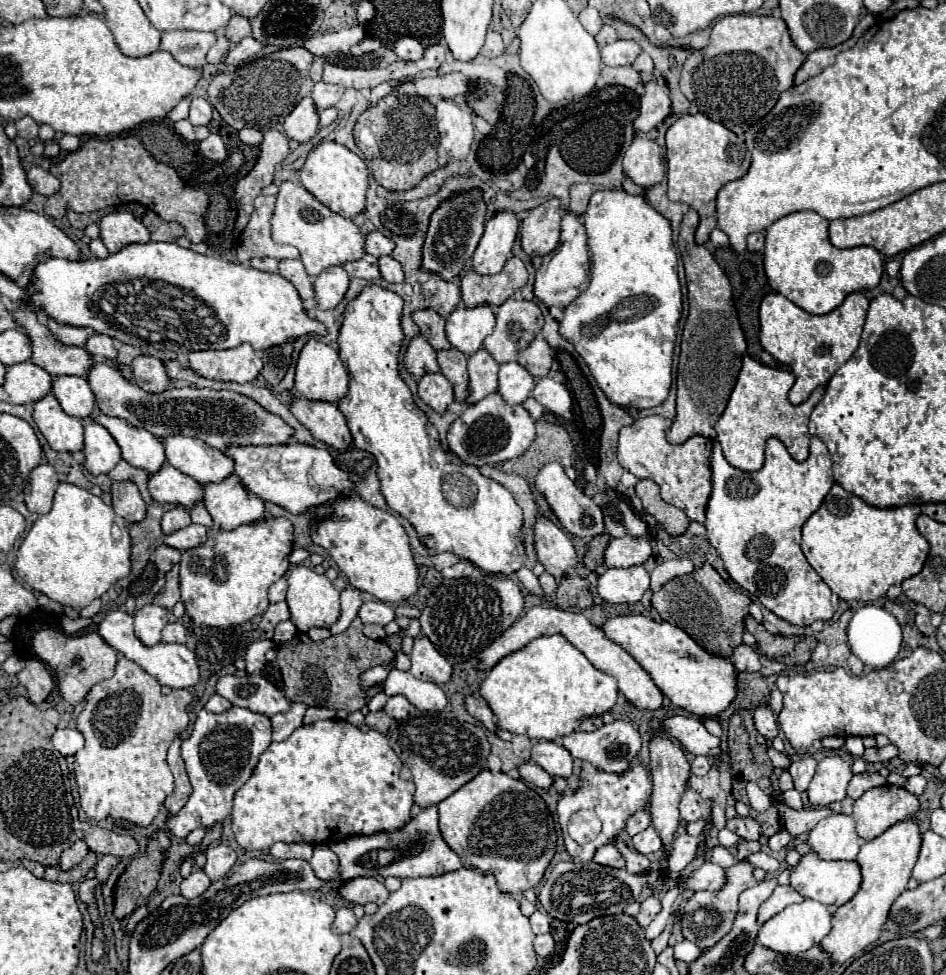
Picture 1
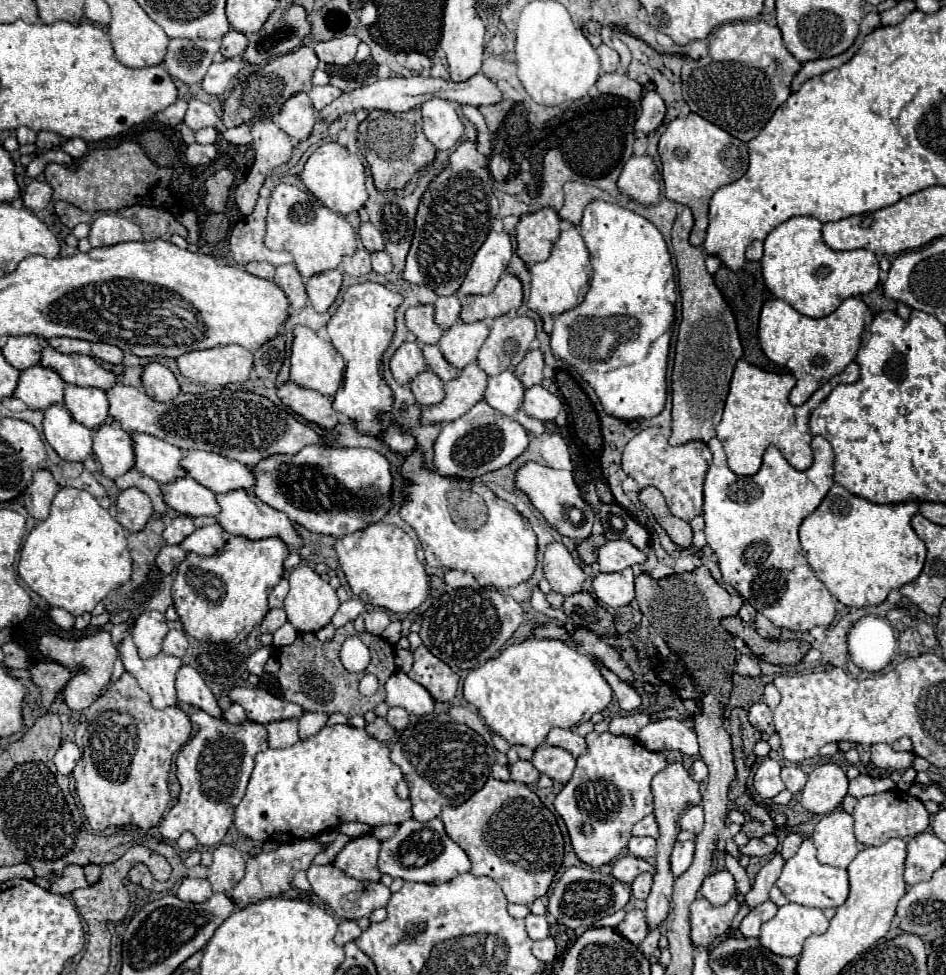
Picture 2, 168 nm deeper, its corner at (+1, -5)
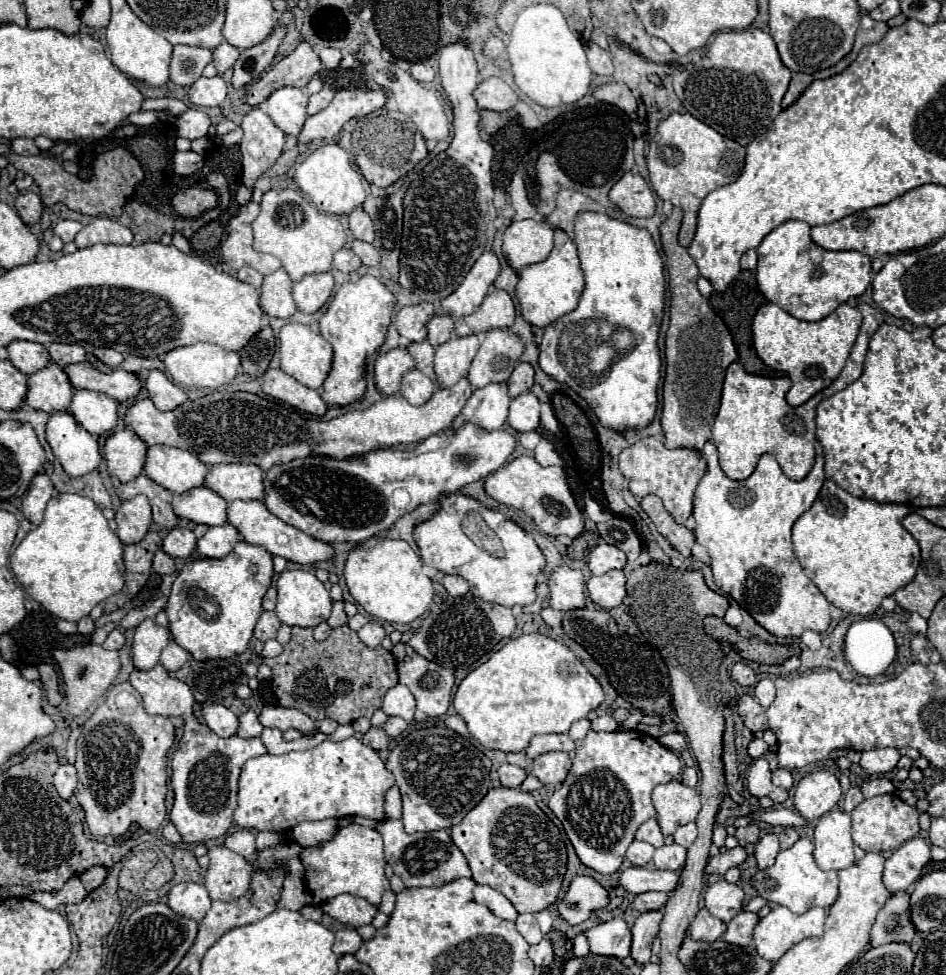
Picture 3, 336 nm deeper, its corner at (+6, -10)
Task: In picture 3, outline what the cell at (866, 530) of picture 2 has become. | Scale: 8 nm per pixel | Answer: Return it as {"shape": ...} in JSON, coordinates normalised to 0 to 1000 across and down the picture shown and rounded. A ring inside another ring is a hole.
{"shape":[[[873,492],[858,521],[852,523],[837,539],[841,572],[852,591],[865,601],[875,617],[896,630],[920,632],[930,622],[932,613],[943,611],[949,603],[962,599],[973,581],[973,560],[953,539],[953,531],[960,525],[962,521],[958,517],[930,517],[924,513],[905,511],[884,494]]]}

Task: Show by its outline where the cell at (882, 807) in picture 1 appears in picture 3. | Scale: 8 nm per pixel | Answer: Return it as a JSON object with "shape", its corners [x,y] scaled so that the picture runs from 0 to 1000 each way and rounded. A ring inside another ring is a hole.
{"shape":[[[932,814],[909,823],[901,833],[901,862],[913,874],[932,874],[947,872],[958,862],[966,859],[973,853],[970,847],[970,831],[953,823],[947,814]]]}

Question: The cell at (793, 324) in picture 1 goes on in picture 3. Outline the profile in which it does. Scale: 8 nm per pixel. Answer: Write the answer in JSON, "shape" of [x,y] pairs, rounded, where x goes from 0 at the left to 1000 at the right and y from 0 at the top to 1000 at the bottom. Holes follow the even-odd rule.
{"shape":[[[808,312],[797,324],[795,347],[799,363],[810,375],[827,379],[835,386],[837,398],[833,400],[831,410],[835,416],[846,416],[884,390],[899,365],[909,332],[911,322],[899,312],[888,312],[877,324],[865,330],[850,330],[835,324],[820,312]]]}

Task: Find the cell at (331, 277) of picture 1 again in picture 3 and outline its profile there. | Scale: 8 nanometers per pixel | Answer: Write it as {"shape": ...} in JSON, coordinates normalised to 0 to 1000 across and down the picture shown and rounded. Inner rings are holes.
{"shape":[[[349,279],[326,281],[315,291],[311,291],[309,304],[315,318],[330,322],[345,312],[345,308],[351,302],[351,295],[353,295],[353,283]]]}

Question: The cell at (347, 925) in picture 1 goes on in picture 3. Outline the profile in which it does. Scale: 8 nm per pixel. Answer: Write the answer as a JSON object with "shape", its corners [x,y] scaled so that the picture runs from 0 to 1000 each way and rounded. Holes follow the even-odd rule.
{"shape":[[[362,952],[355,956],[355,966],[353,966],[353,978],[364,981],[364,978],[376,978],[378,972],[383,970],[383,962],[374,952]]]}

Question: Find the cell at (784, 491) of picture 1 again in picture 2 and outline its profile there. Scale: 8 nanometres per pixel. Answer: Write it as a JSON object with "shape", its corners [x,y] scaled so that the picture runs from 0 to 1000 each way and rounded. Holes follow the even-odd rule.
{"shape":[[[859,448],[859,477],[851,483],[842,483],[821,458],[813,458],[804,481],[794,489],[777,487],[768,479],[760,450],[752,450],[747,456],[754,473],[743,499],[745,551],[760,573],[764,596],[819,643],[838,647],[857,647],[864,641],[874,643],[883,635],[885,616],[855,582],[842,545],[881,497],[881,461],[876,452]]]}

